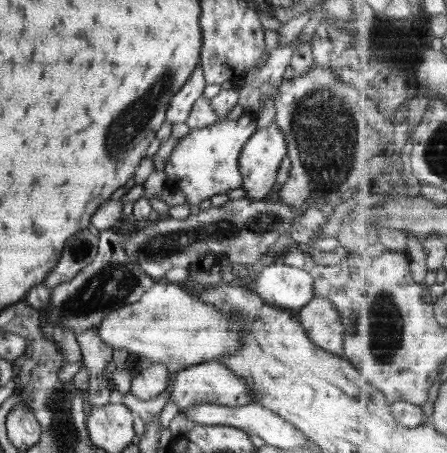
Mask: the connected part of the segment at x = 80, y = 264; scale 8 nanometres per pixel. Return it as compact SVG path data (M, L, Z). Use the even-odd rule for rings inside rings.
M88 229L71 236L68 244L64 246L60 262L57 262L57 265L47 274L41 286L52 289L60 283L72 280L78 271L94 260L98 241L99 237L90 233Z

